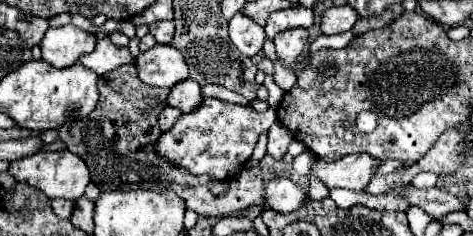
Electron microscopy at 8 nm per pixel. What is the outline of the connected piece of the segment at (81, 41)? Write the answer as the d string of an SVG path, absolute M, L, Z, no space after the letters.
M74 25L64 27L50 27L40 41L42 47L42 59L48 61L52 67L64 69L78 63L82 55L88 55L94 51L98 43L98 37L94 33L82 31Z

